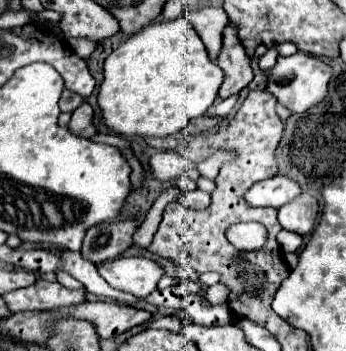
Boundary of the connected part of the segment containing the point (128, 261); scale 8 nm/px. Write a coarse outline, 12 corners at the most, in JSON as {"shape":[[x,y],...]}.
{"shape":[[121,256],[99,274],[115,290],[145,298],[165,270],[145,256]]}

